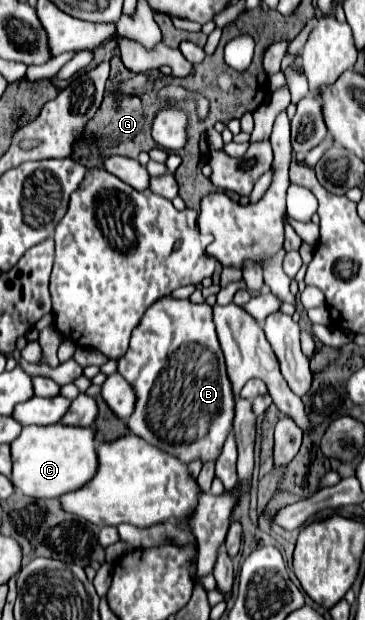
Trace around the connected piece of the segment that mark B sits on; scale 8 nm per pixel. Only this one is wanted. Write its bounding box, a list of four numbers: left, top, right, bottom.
[117,296,235,464]

